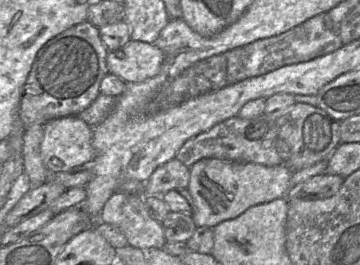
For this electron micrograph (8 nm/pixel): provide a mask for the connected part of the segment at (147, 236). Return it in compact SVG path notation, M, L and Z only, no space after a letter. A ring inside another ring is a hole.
M115 192L98 219L119 228L131 247L160 249L167 242L162 224L148 214L143 195Z

